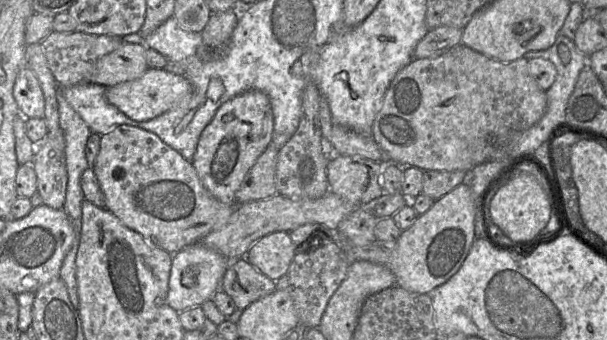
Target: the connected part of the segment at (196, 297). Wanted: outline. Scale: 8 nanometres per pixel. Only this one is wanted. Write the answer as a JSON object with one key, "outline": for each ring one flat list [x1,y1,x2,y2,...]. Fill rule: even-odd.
{"outline":[[201,242,194,243,172,255,171,271,168,283,167,303,179,313,194,306,201,306,212,299,220,289,222,278,232,261,218,251,211,249],[190,267,198,269,197,280,188,274]]}

